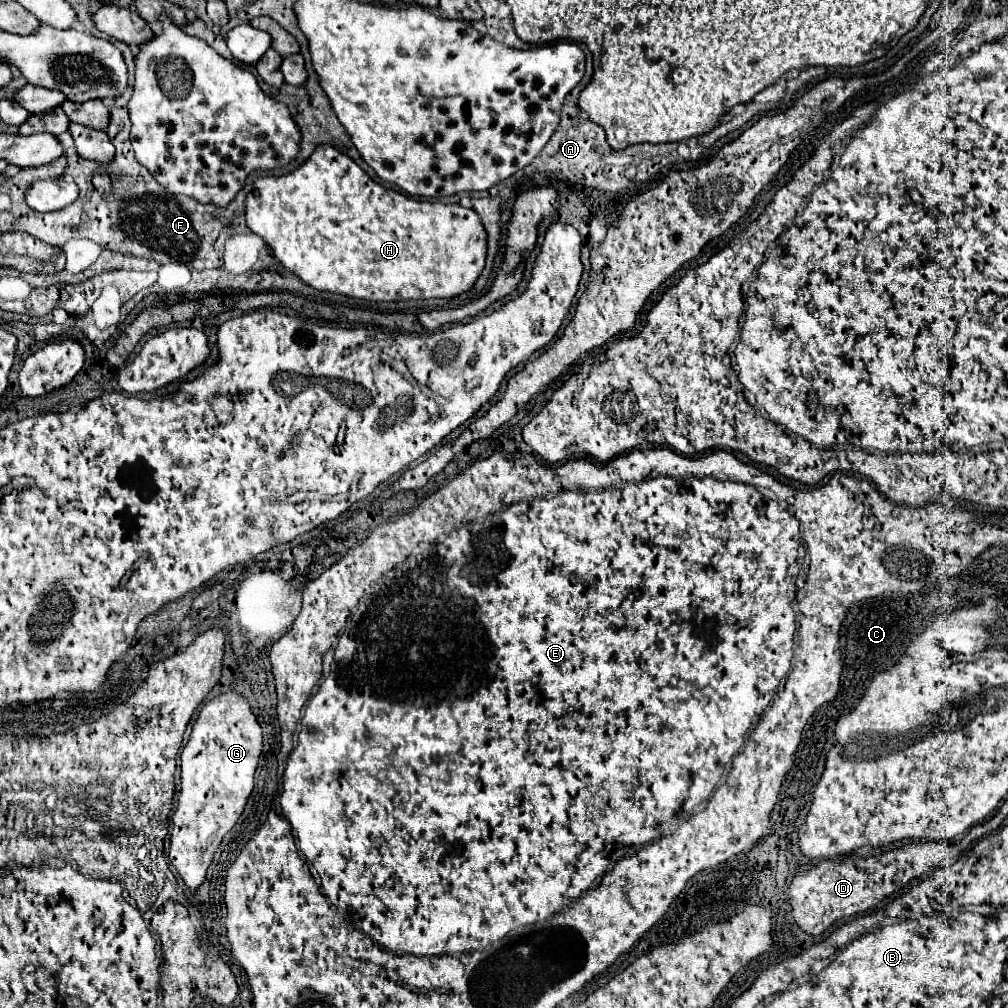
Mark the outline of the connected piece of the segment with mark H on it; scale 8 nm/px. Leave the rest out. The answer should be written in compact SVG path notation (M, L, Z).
M321 144L313 150L313 154L293 172L283 174L283 176L263 176L253 182L253 190L245 198L245 220L251 232L261 236L267 246L271 248L273 256L293 274L297 274L305 284L317 288L317 290L327 290L327 292L337 292L353 298L363 298L363 300L373 300L373 302L397 302L397 300L409 300L409 298L451 298L461 292L467 292L473 288L475 280L479 278L485 258L487 258L487 232L483 230L479 214L475 210L467 210L459 204L441 204L441 202L427 202L427 200L415 200L411 196L405 196L401 192L395 192L391 188L385 188L377 182L373 182L349 156L343 152L335 150L329 144Z

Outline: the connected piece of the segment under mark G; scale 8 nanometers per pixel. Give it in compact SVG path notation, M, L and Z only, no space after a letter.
M225 692L201 708L189 742L181 752L181 794L169 842L169 862L189 890L203 884L223 836L243 814L253 792L253 774L261 748L261 726L243 696Z

